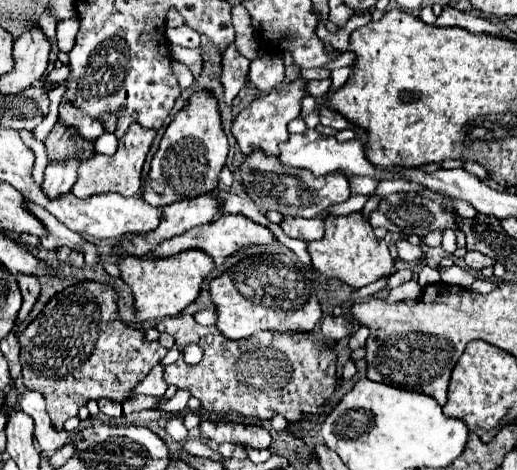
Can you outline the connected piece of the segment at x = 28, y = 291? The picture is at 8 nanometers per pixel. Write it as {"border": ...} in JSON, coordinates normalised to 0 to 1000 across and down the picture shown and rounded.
{"border":[[[35,583],[31,591],[35,591],[35,609],[39,609],[39,621],[43,621],[43,634],[46,634],[43,655],[39,655],[39,668],[35,668],[35,685],[31,685],[31,694],[35,694],[58,668],[70,634],[77,626],[77,604],[74,604],[70,591],[50,591],[50,583]]]}

